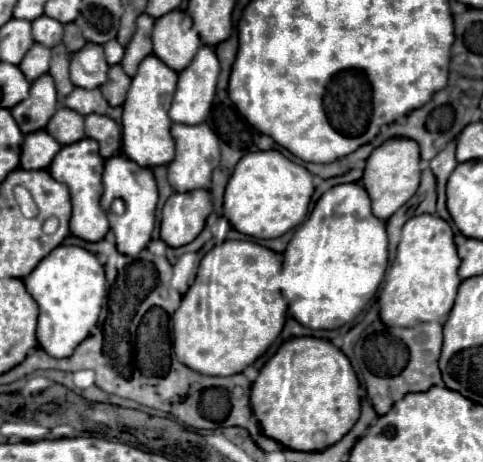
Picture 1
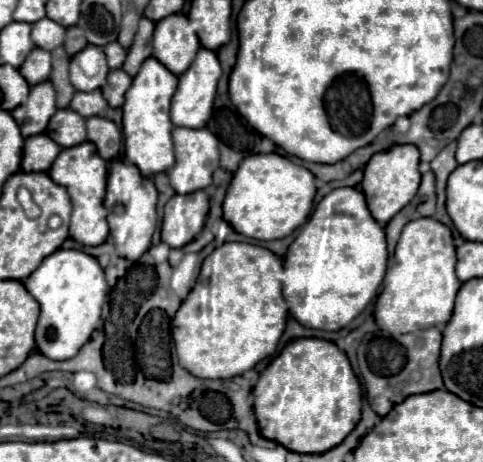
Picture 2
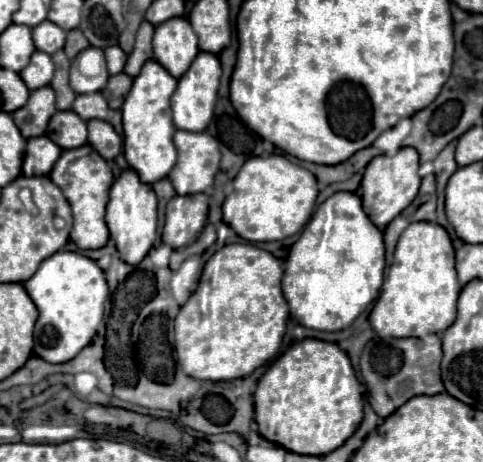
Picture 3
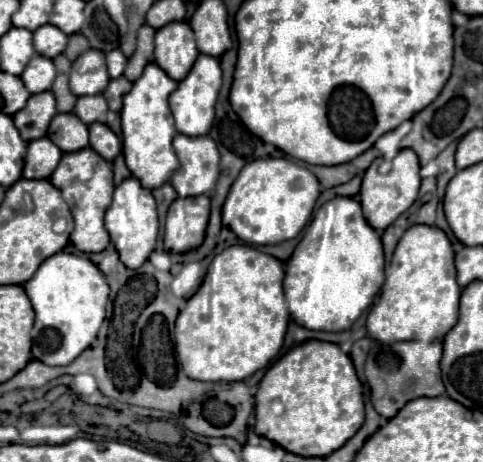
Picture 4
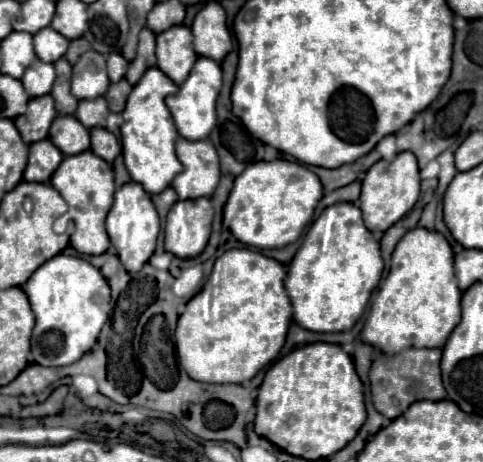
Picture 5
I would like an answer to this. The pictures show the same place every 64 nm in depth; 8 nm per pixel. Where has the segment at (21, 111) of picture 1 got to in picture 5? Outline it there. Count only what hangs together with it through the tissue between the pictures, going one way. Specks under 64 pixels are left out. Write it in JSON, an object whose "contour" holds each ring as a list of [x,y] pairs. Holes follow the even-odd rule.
{"contour":[[[40,96],[36,100],[28,102],[28,110],[24,116],[18,116],[14,120],[22,140],[26,144],[34,144],[38,140],[48,138],[48,130],[52,120],[56,118],[54,110],[54,100],[52,96]]]}

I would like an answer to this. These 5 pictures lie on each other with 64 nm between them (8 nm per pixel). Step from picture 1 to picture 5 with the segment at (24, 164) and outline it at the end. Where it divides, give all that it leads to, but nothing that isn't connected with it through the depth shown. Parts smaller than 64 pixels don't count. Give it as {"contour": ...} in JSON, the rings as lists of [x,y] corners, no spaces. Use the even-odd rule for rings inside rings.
{"contour":[[[40,140],[40,144],[30,144],[30,160],[24,170],[24,180],[48,184],[62,158],[64,158],[62,152],[50,140]]]}

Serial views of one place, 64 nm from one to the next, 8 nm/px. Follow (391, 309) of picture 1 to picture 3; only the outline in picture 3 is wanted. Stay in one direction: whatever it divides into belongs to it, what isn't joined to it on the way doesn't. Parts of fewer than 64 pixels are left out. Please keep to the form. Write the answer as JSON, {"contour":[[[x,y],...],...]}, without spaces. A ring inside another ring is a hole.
{"contour":[[[414,222],[400,236],[394,252],[394,262],[386,272],[384,288],[370,312],[370,326],[380,338],[422,338],[426,334],[440,334],[456,320],[456,302],[462,286],[456,278],[454,248],[448,232],[432,222]]]}

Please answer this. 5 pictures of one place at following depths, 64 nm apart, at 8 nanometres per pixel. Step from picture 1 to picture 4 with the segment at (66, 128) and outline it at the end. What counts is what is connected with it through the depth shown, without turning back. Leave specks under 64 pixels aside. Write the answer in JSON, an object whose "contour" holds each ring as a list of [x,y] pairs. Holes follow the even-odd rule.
{"contour":[[[56,114],[48,128],[48,138],[62,152],[76,152],[88,146],[88,126],[76,114]]]}

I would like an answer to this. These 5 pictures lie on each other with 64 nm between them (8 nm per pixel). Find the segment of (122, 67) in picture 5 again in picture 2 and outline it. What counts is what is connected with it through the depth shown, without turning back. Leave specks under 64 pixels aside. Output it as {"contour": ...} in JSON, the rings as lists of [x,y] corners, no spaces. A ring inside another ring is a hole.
{"contour":[[[116,42],[116,44],[108,44],[108,48],[104,48],[104,52],[106,52],[106,58],[108,58],[108,66],[110,66],[110,70],[118,70],[118,68],[122,68],[124,58],[126,58],[126,50],[120,48],[118,42]]]}

